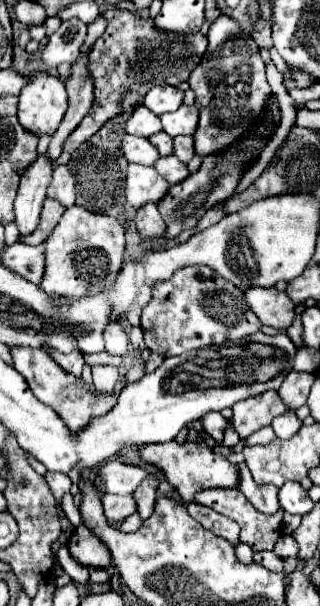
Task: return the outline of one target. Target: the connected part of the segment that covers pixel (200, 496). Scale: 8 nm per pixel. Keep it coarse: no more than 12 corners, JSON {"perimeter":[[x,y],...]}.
{"perimeter":[[236,488],[194,496],[240,526],[240,542],[270,550],[282,532],[284,510],[264,514]]}

